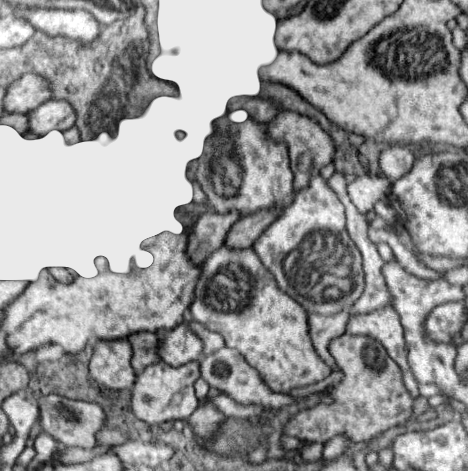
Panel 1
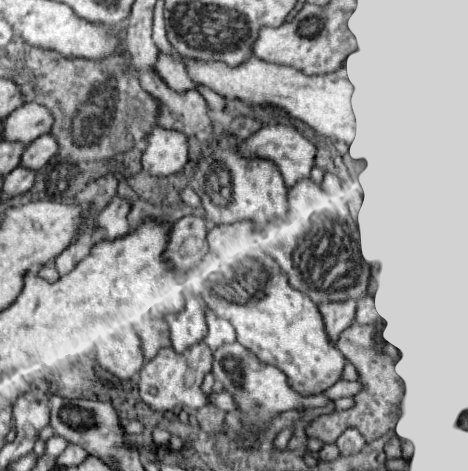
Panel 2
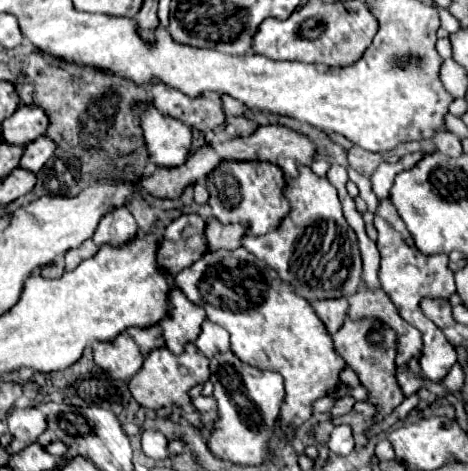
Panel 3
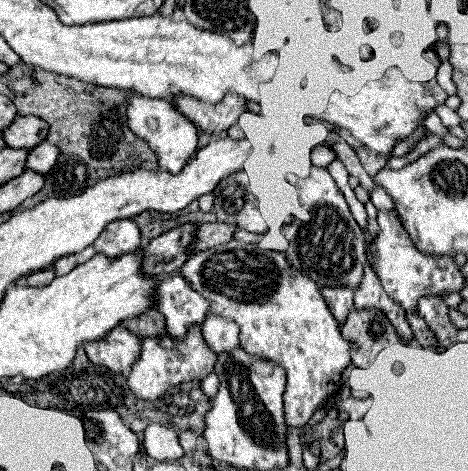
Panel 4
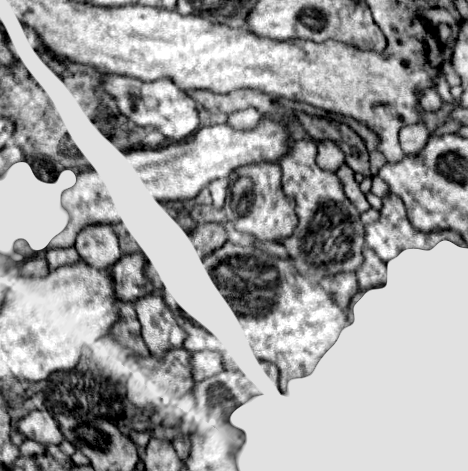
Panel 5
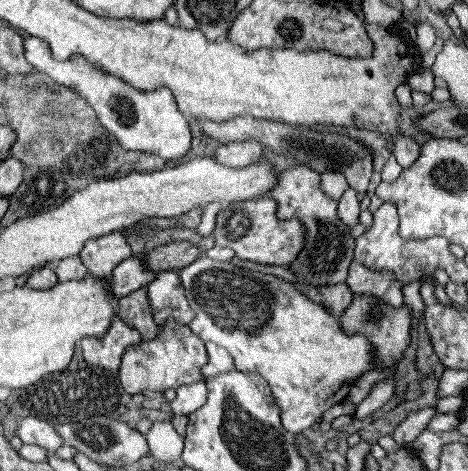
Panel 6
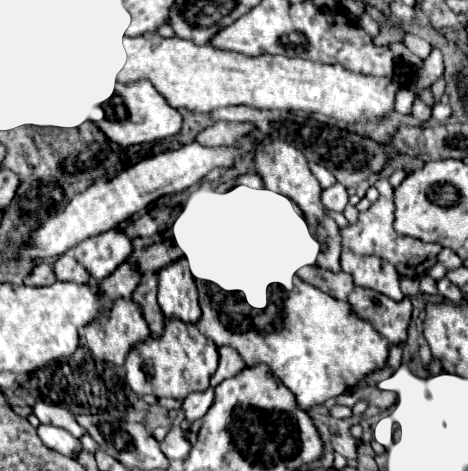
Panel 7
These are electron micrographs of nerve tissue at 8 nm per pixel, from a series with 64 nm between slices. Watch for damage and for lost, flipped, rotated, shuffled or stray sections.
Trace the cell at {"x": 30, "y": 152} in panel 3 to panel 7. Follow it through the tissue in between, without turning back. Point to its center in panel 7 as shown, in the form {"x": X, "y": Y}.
{"x": 2, "y": 186}

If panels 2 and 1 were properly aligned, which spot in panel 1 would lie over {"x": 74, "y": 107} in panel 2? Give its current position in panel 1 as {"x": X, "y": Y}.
{"x": 87, "y": 106}

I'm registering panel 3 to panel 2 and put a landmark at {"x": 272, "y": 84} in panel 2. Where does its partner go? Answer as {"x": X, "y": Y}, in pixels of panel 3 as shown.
{"x": 279, "y": 80}

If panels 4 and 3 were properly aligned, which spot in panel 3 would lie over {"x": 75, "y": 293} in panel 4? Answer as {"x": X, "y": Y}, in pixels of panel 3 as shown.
{"x": 85, "y": 290}

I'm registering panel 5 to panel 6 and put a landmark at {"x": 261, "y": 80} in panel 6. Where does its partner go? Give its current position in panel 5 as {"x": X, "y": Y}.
{"x": 271, "y": 63}

